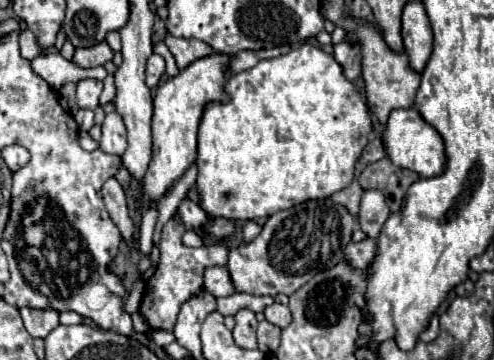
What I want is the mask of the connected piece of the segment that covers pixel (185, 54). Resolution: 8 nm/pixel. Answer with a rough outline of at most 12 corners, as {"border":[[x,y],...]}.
{"border":[[175,38],[165,42],[179,70],[191,62],[215,54],[201,40]]}

